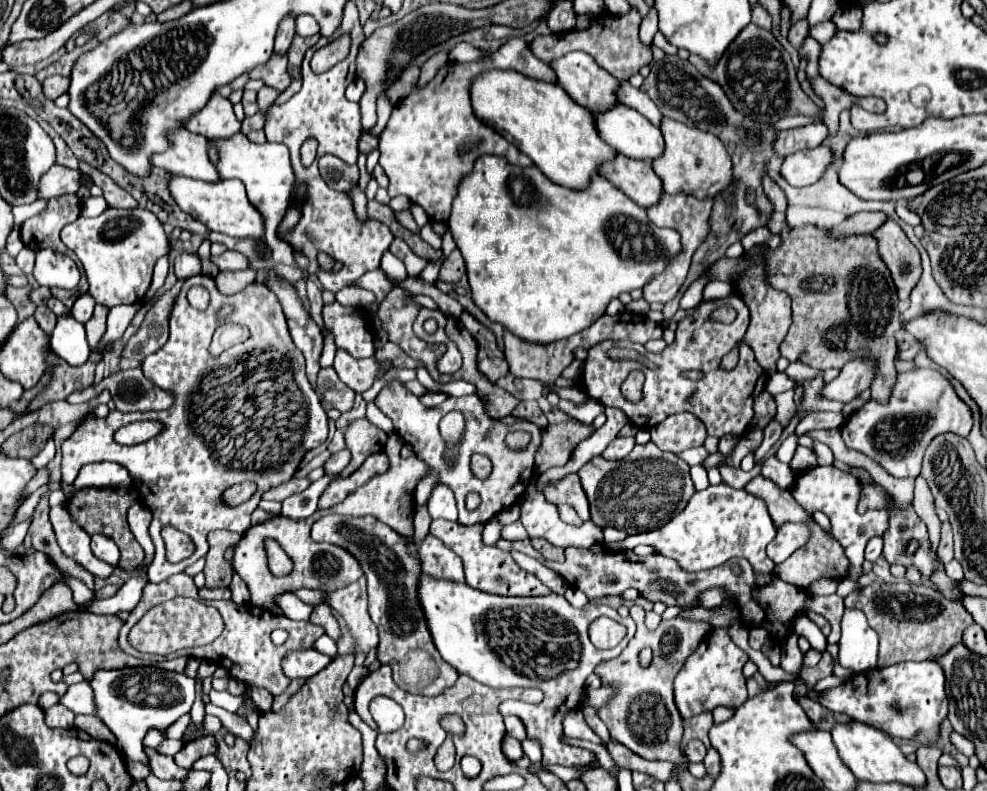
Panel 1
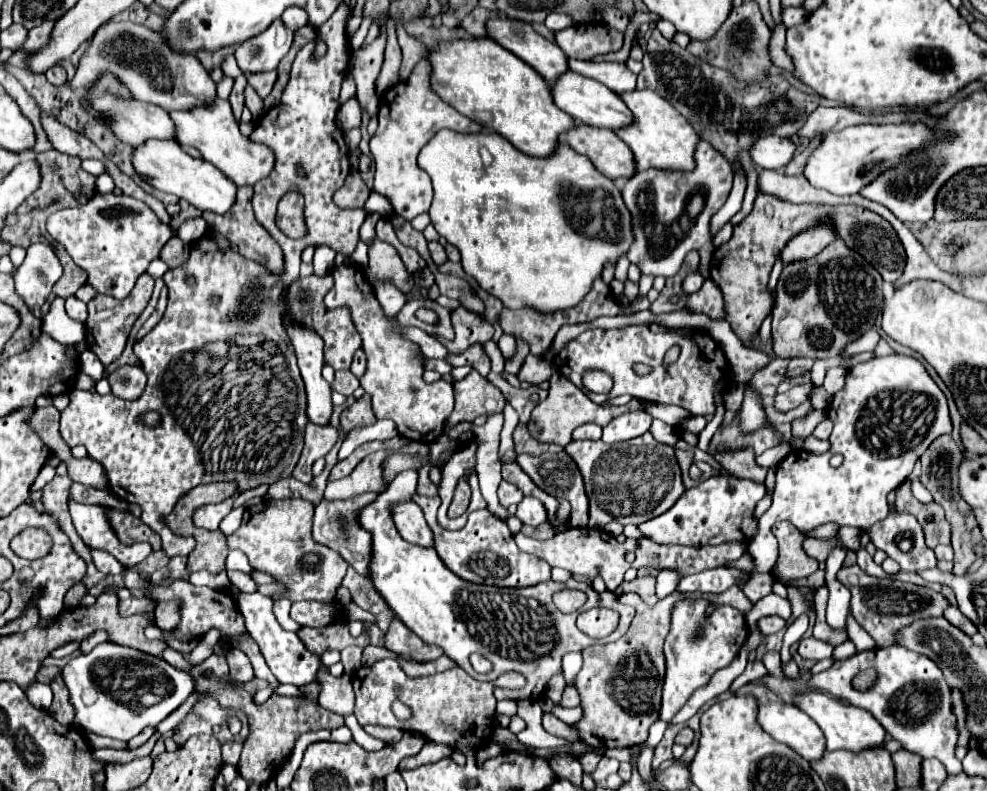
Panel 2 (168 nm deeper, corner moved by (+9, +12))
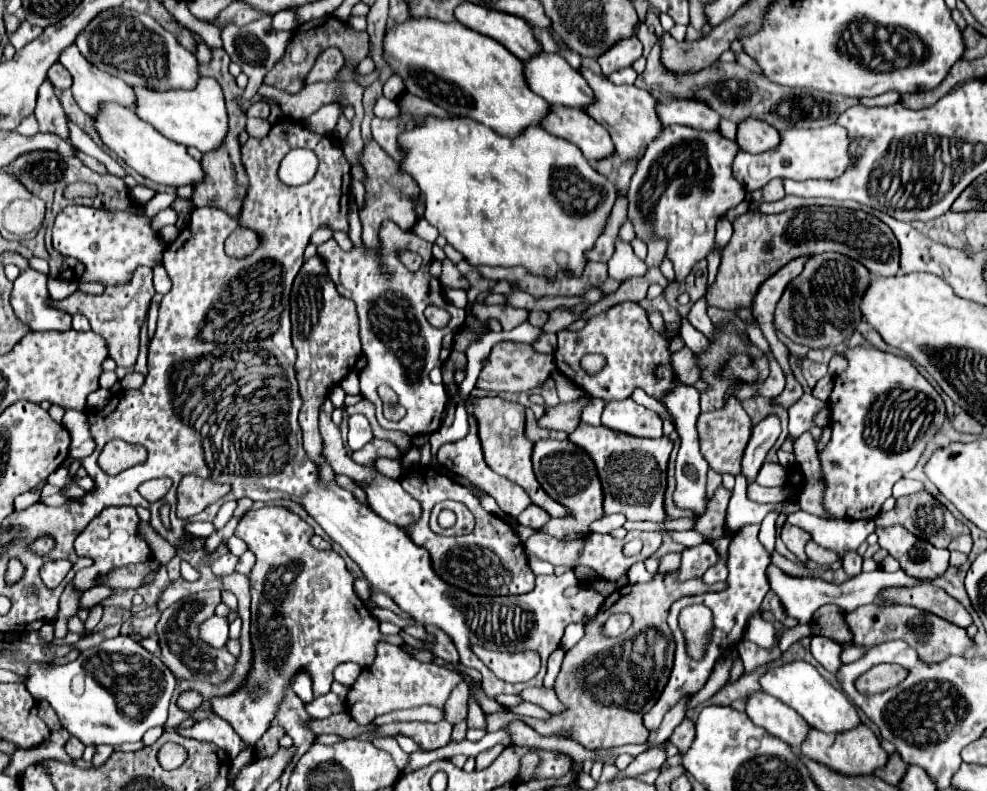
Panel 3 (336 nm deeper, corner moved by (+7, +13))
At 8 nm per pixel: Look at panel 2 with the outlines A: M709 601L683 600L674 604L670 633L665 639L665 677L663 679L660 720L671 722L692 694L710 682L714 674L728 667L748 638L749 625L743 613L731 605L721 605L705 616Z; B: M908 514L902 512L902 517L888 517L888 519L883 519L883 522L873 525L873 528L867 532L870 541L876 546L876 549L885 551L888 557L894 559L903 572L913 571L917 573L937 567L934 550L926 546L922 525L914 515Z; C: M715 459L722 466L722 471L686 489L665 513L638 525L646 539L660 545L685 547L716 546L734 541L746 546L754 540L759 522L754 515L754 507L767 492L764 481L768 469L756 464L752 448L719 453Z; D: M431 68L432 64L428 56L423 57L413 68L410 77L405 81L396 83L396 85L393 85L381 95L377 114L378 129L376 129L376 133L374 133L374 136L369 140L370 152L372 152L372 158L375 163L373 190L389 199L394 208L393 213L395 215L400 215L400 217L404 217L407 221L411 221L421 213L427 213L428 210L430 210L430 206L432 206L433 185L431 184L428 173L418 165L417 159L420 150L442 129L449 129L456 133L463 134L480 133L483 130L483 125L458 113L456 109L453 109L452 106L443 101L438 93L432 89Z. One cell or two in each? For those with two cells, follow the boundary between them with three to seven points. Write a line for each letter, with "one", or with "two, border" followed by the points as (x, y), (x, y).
A: one
B: one
C: two, border (722, 471), (743, 478), (763, 484)
D: one

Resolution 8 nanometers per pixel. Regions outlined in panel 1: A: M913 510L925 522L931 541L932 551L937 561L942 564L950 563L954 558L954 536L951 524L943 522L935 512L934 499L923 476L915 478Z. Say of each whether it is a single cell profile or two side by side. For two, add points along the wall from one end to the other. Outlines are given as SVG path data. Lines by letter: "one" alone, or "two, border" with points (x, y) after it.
A: two, border (942, 523), (939, 528), (939, 539), (935, 552)

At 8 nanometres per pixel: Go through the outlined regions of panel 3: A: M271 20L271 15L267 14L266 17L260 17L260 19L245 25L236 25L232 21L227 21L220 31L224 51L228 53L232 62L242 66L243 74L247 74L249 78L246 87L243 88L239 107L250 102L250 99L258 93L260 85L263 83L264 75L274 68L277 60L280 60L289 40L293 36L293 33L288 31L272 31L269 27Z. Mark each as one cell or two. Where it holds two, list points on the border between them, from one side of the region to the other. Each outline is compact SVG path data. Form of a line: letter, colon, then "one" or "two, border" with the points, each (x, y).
A: one

